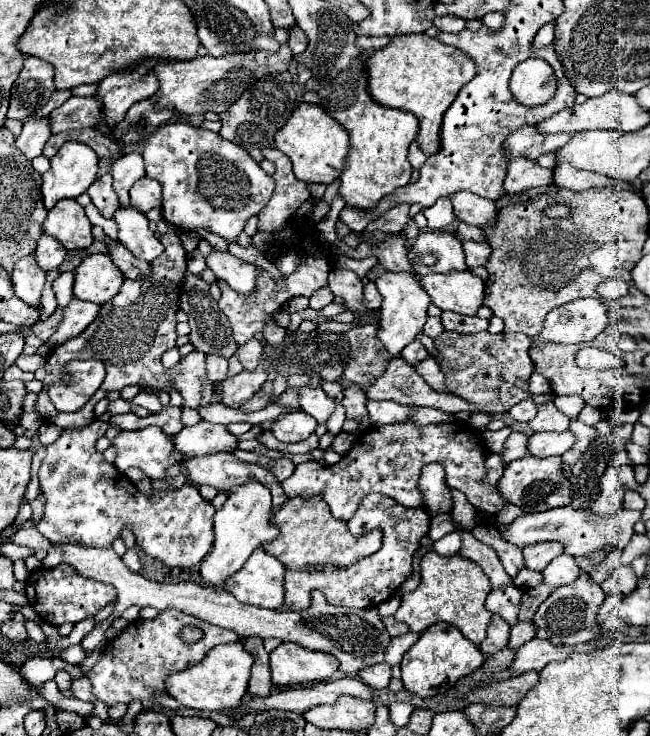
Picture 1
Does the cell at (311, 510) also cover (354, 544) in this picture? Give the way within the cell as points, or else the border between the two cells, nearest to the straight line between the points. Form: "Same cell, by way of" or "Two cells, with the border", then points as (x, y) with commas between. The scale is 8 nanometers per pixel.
Same cell, by way of (320, 524), (328, 541)

